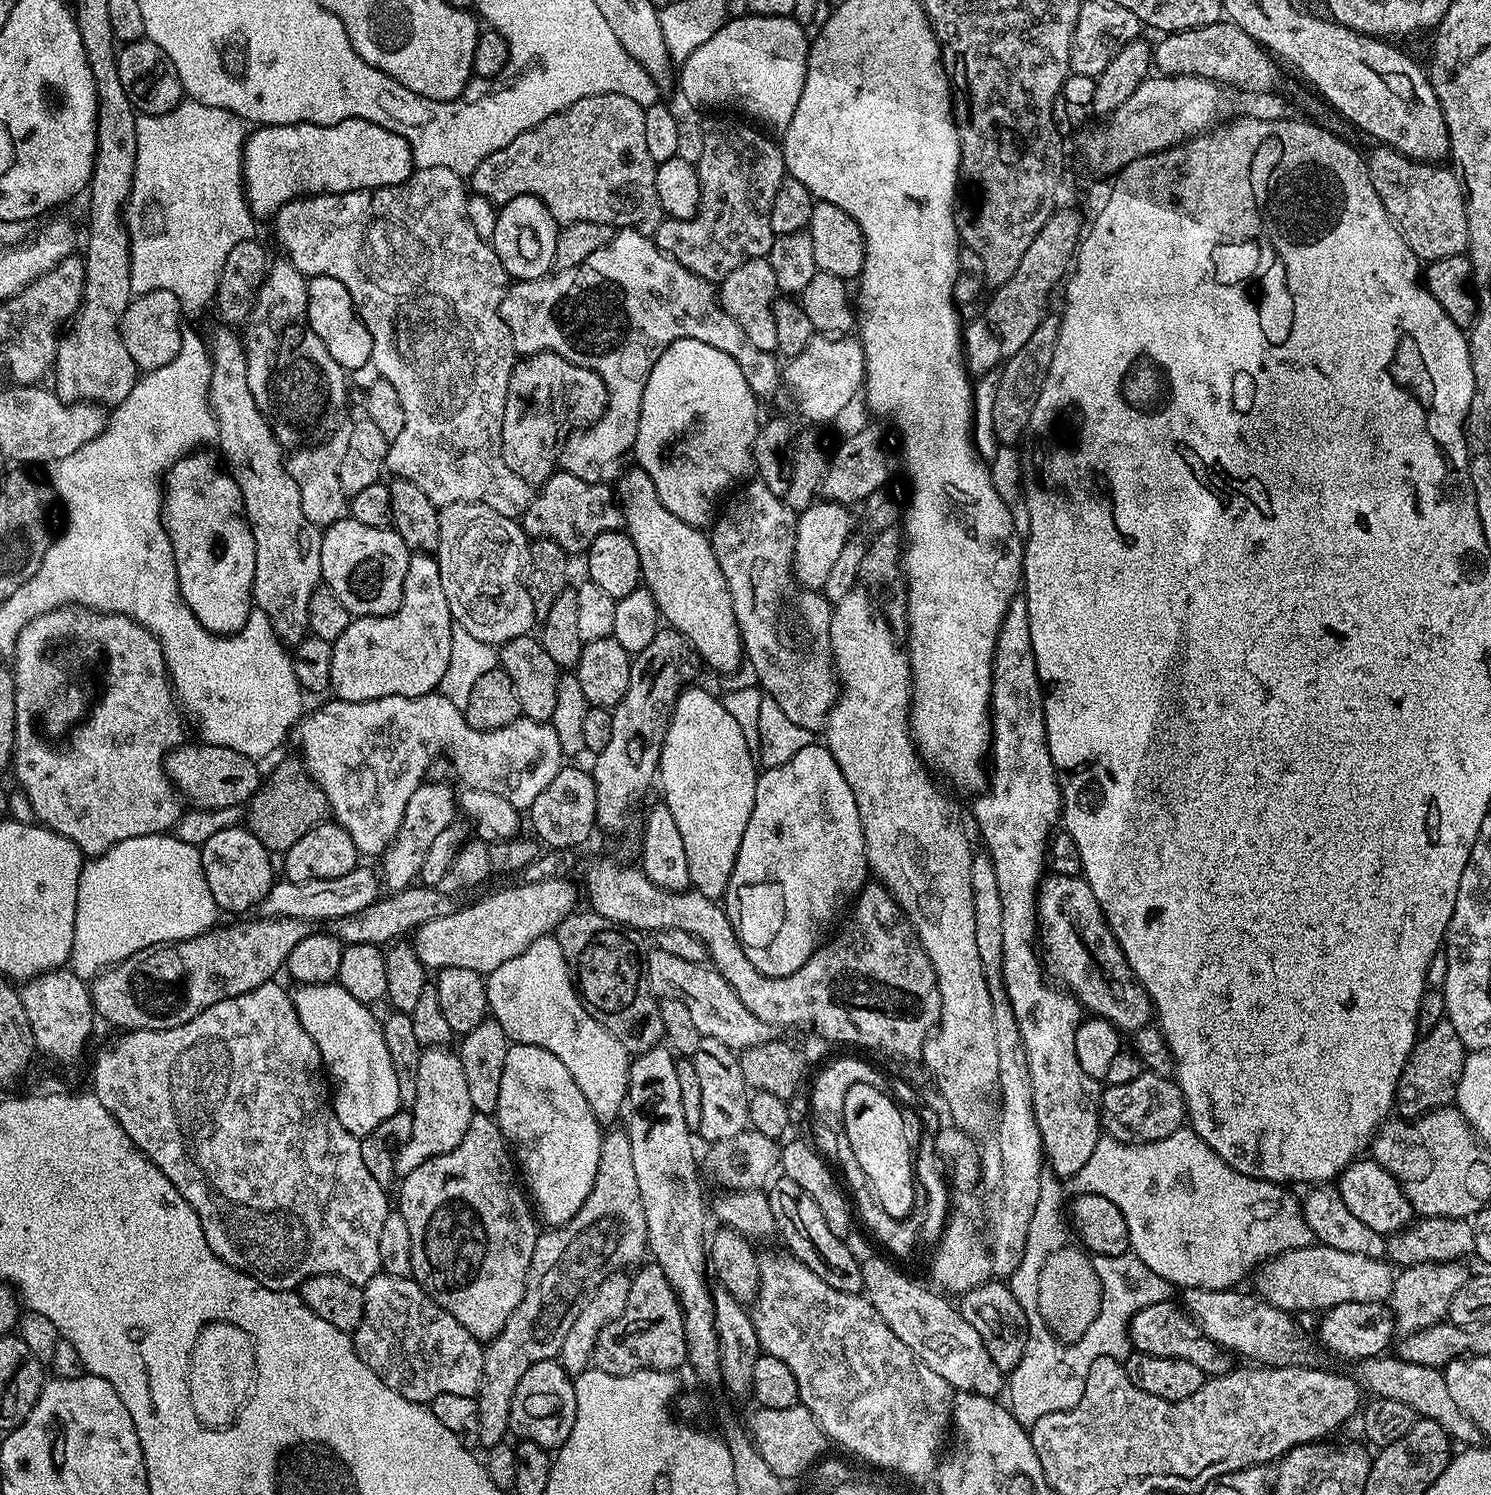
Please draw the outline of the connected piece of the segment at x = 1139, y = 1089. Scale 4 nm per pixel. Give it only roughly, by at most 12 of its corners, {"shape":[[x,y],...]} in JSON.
{"shape":[[1144,1070],[1103,1089],[1103,1131],[1131,1142],[1185,1127],[1175,1079]]}

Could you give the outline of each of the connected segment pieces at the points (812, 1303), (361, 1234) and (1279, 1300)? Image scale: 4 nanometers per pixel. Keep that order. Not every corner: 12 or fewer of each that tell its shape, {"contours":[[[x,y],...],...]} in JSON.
{"contours":[[[759,1257],[750,1315],[833,1445],[931,1477],[953,1388],[867,1296]],[[269,982],[90,1088],[218,1258],[382,1271],[389,1193]],[[1311,1246],[1264,1260],[1260,1299],[1299,1314],[1387,1301],[1379,1256]]]}

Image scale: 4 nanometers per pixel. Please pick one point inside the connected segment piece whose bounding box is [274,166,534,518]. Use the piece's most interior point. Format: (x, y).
(429, 289)

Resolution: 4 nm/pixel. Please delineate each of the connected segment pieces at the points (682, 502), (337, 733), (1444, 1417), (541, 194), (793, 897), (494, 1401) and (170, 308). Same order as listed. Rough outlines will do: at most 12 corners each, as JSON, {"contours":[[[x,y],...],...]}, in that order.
{"contours":[[[695,342],[646,378],[635,463],[704,530],[753,475],[758,397]],[[439,694],[329,700],[294,725],[357,853],[378,856],[440,751],[521,810],[564,762],[522,716]],[[1384,1354],[1357,1363],[1371,1395],[1456,1424],[1441,1369]],[[594,94],[490,154],[470,188],[557,225],[666,219],[645,105]],[[813,742],[757,775],[722,897],[794,974],[870,876],[854,790]],[[630,1138],[537,1235],[518,1310],[484,1348],[481,1449],[505,1443],[534,1362],[559,1357],[578,1301],[648,1247]],[[170,290],[142,292],[120,319],[141,373],[178,355],[180,303]]]}

